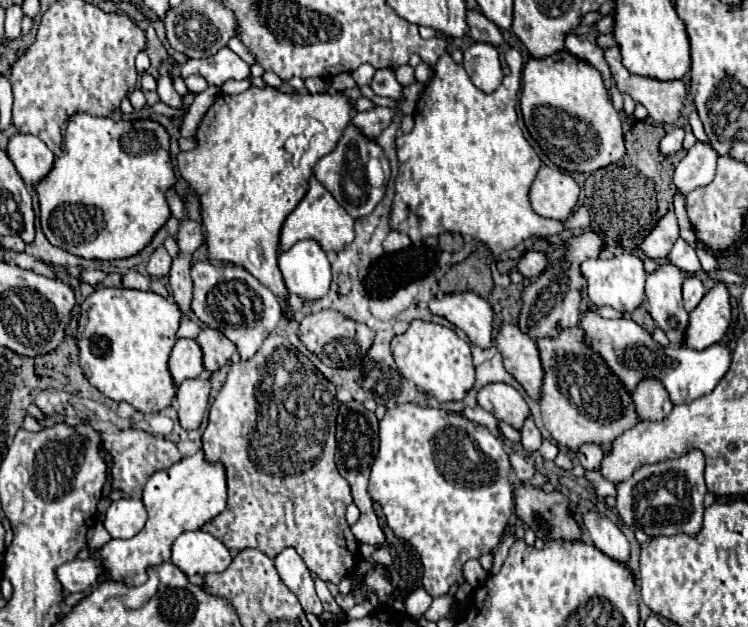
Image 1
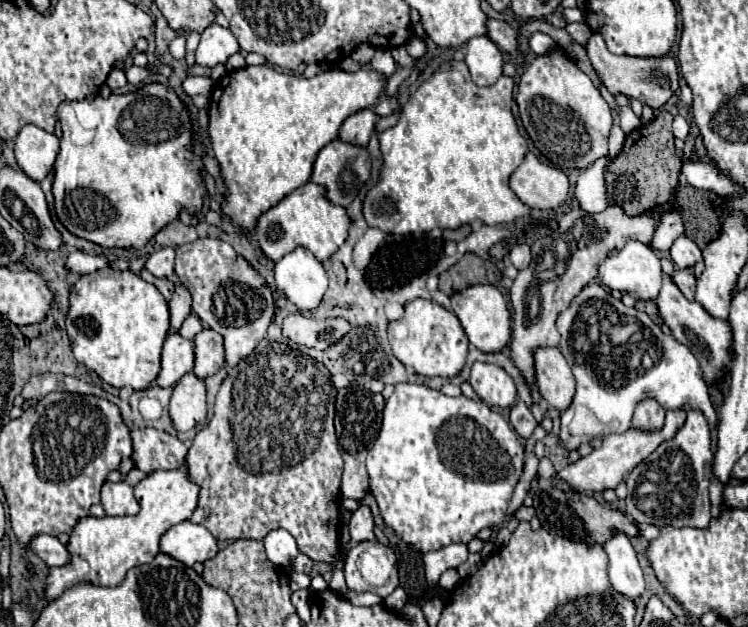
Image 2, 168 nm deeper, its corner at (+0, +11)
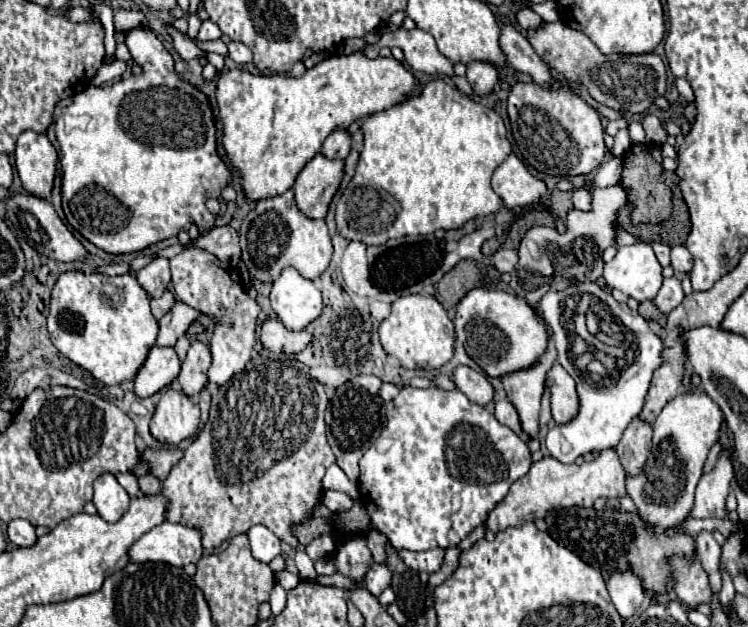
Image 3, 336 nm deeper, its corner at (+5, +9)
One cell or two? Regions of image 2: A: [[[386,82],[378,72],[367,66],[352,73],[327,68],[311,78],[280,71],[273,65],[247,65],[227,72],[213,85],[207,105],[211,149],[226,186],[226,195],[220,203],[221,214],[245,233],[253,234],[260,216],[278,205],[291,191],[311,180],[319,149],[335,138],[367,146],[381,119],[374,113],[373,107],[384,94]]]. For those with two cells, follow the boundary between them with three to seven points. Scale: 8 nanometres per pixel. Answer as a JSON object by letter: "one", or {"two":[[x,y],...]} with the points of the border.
{"A":{"two":[[372,108],[366,107],[352,112],[341,123],[338,137]]}}

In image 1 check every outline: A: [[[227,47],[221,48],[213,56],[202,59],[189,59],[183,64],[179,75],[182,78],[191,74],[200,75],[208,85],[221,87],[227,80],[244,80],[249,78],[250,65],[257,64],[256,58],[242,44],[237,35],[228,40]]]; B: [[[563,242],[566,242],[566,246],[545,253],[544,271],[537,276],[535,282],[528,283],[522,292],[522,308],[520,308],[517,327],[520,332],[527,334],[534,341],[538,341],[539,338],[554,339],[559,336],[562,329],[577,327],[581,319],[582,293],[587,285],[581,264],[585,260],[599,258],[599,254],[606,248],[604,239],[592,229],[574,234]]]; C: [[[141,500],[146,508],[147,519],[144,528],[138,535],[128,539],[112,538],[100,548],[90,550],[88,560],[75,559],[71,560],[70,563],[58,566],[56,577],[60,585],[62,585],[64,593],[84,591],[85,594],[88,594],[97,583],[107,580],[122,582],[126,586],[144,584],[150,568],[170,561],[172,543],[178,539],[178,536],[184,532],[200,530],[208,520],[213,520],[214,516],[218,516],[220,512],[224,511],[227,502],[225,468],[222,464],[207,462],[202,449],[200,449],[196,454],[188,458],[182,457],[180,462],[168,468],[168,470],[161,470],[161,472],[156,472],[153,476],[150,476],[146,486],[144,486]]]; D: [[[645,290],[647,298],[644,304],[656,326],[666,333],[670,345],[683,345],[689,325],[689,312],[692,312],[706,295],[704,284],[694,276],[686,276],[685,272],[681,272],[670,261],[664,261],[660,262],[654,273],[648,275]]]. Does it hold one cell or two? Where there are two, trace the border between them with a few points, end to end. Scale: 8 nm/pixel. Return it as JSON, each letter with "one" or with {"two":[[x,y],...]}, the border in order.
{"A":{"two":[[227,47],[238,55],[249,66]]},"B":"one","C":{"two":[[89,559],[95,559],[101,566],[101,572],[97,578],[98,582]]},"D":{"two":[[686,276],[681,284],[681,295],[683,307],[688,312]]}}

